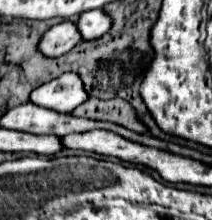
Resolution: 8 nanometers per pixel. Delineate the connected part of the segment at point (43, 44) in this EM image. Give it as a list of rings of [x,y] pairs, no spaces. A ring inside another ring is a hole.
[[[62,21],[62,23],[50,27],[50,29],[44,33],[38,49],[40,49],[44,55],[48,55],[48,57],[60,57],[60,55],[68,53],[68,51],[70,51],[74,45],[78,45],[80,41],[82,41],[82,39],[80,39],[80,31],[76,29],[76,23],[72,23],[72,21]]]

